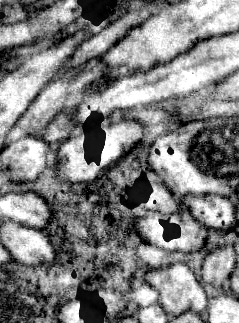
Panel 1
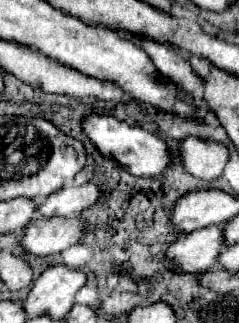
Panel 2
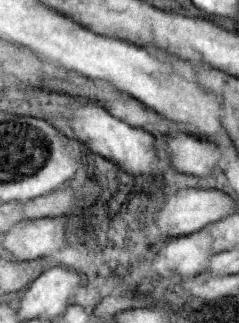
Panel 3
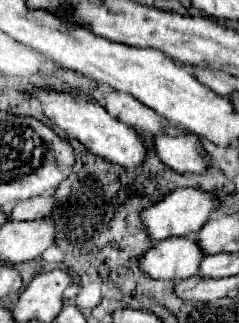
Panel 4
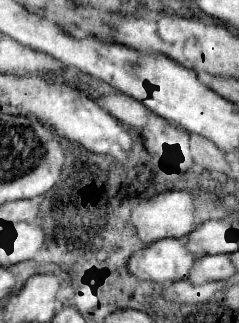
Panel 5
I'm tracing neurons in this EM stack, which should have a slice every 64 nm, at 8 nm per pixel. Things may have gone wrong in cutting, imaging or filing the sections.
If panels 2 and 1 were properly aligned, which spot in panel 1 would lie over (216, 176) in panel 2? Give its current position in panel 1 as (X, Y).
(22, 176)

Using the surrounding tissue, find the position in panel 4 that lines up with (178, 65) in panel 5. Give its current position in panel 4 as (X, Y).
(178, 65)

